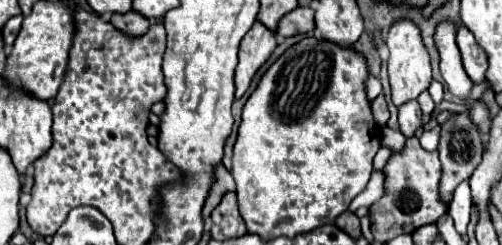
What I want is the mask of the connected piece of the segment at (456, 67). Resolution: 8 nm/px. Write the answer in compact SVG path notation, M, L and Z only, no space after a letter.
M443 21L437 27L435 43L437 43L439 55L441 55L441 75L443 75L445 83L449 85L449 91L457 97L467 99L473 83L463 69L461 55L459 55L457 43L455 43L455 27L451 21Z

